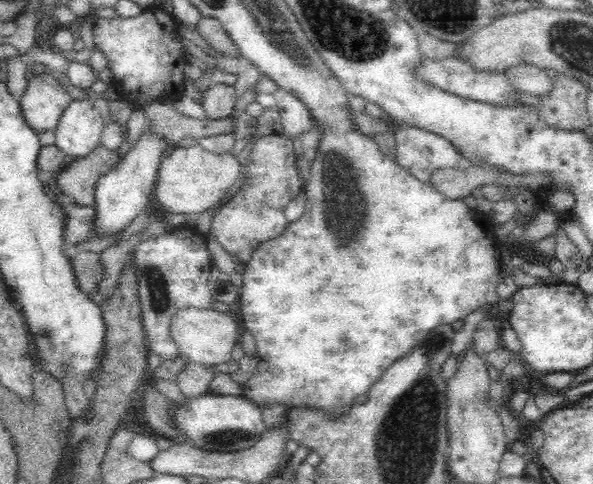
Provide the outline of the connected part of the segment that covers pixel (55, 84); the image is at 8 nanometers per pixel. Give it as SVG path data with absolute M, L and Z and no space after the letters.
M42 72L27 81L21 108L28 125L36 132L55 129L73 98L52 75Z

